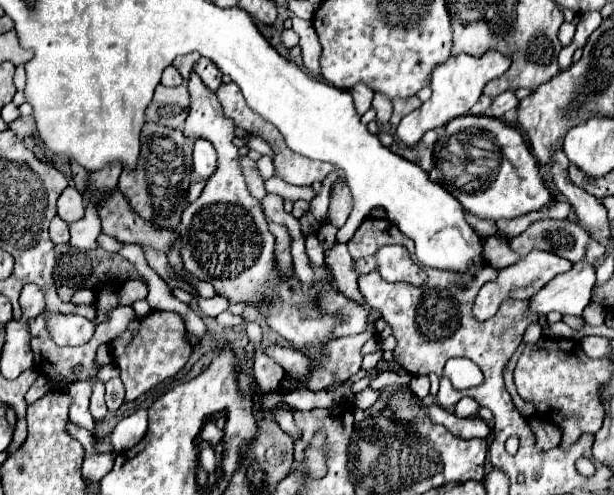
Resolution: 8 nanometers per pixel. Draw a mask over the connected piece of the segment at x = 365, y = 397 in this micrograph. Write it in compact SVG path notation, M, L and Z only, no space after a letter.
M367 387L367 389L363 389L361 393L355 395L355 403L357 403L357 407L361 407L361 409L367 411L367 409L371 409L371 405L375 403L377 395L379 395L379 391L373 391L371 387Z

